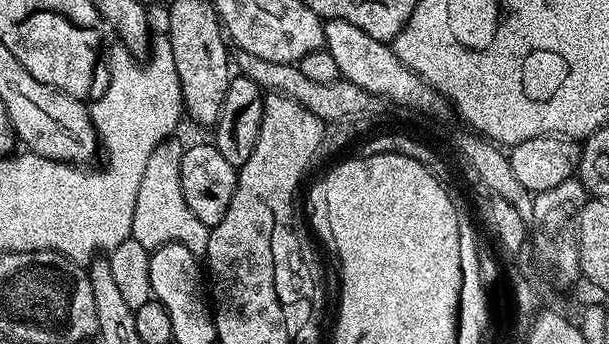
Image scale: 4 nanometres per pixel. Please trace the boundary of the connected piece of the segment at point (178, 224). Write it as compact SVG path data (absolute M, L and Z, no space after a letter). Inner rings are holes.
M173 146L154 152L148 160L143 181L136 196L135 214L132 216L131 238L150 252L167 242L179 242L189 248L195 257L204 257L210 242L210 229L191 212L183 198L179 182L182 147Z

